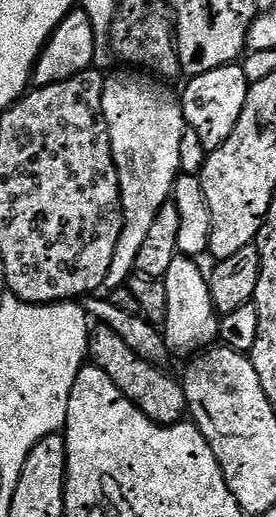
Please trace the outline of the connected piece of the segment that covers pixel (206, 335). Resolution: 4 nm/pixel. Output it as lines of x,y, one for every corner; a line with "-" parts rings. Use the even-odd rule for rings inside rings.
176,255
169,264
164,282
168,293
166,320
163,323
164,338
170,353
184,358
192,357
208,349
219,334
219,316
212,303
211,286
206,273
199,268
200,263
186,255

